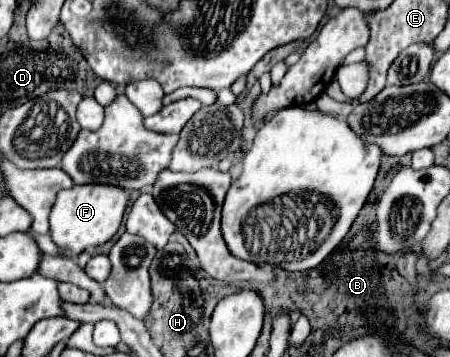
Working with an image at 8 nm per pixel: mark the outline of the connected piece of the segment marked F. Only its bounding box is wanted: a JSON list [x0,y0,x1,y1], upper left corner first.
[49,184,129,256]

